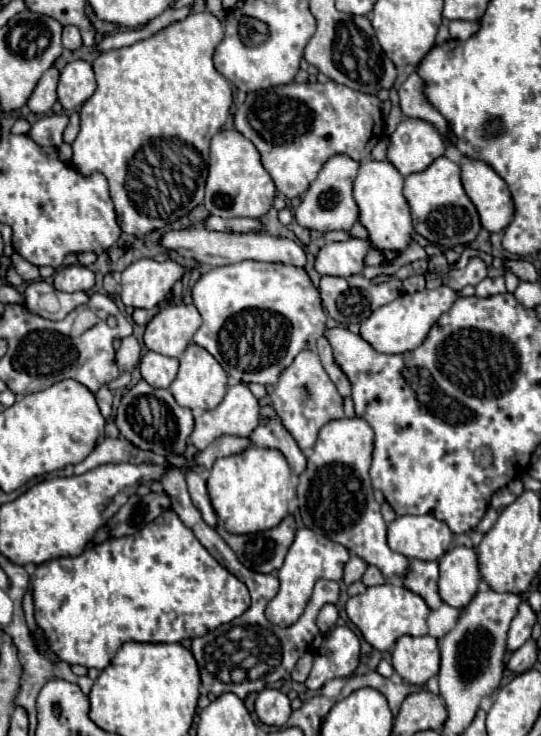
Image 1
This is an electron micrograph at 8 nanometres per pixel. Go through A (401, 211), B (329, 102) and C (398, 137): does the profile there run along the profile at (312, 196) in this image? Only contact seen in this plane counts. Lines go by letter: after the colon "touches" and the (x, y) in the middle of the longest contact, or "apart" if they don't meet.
A: touches (353, 192)
B: touches (324, 164)
C: apart

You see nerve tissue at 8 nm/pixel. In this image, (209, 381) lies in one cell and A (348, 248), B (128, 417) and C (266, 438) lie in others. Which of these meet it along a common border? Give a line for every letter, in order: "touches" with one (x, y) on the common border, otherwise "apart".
A: apart
B: touches (178, 403)
C: apart

